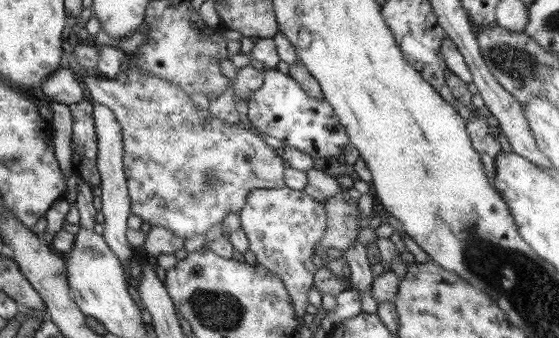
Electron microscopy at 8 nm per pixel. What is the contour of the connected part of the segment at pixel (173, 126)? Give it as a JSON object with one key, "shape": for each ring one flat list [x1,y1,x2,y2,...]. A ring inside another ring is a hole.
{"shape":[[63,44,64,63,60,63,82,77,93,104,104,105,114,113,121,126,123,136,123,171,126,175,132,215,144,223,163,227,176,237,190,239,194,235,205,235,215,225,221,225,228,213,240,214,247,197,256,189,280,189,286,187,285,171,288,165,257,134,241,123,230,125,211,114,209,109,200,109,190,94,174,82,162,79,152,72,145,72,137,64,133,54,127,60,128,69,112,78,91,76,79,67,74,59,73,47]]}

